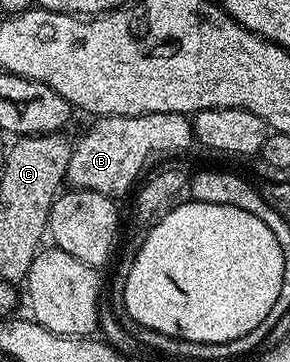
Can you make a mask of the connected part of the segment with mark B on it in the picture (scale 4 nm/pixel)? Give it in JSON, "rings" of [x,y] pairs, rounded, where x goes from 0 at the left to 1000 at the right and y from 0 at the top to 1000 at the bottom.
{"rings":[[[631,309],[348,320],[314,340],[290,378],[252,395],[228,497],[252,522],[355,541],[417,547],[441,528],[452,533],[472,517],[483,472],[507,459],[524,420],[634,420],[669,398],[666,334]]]}

